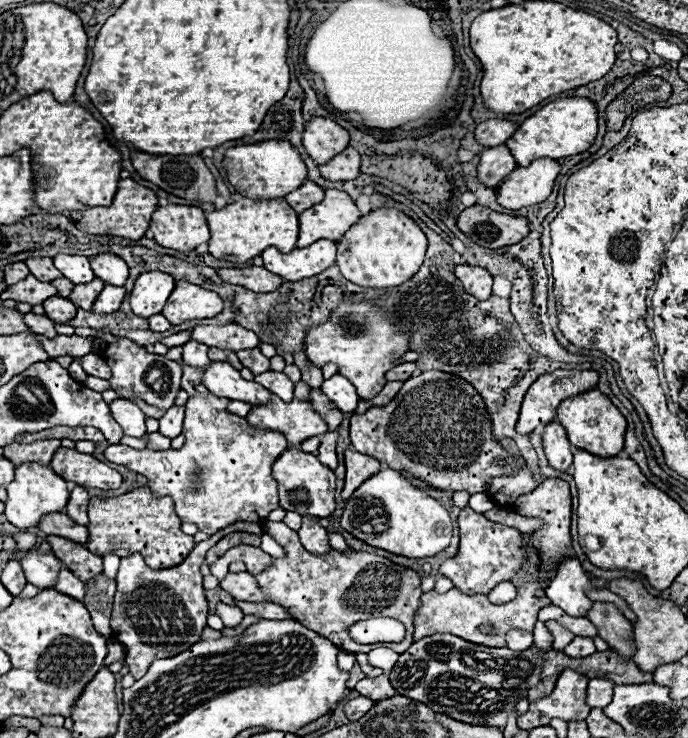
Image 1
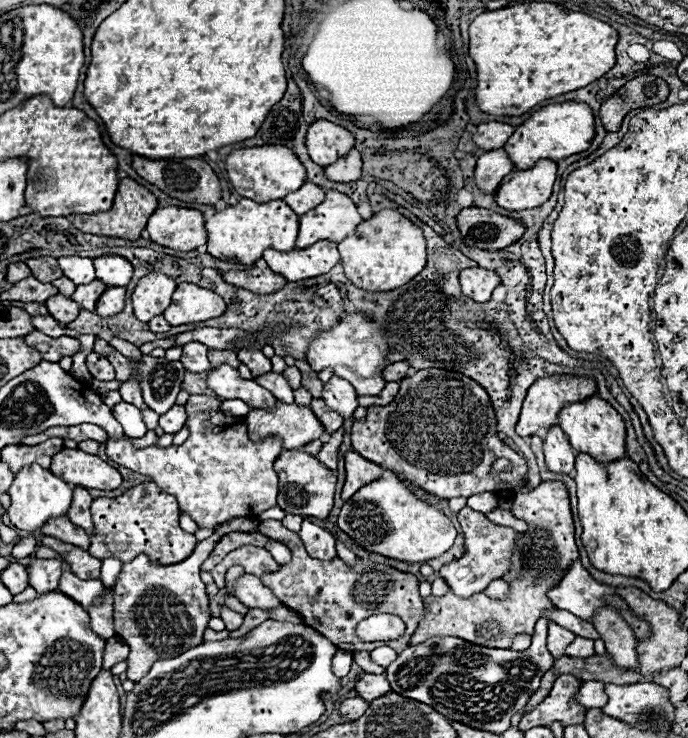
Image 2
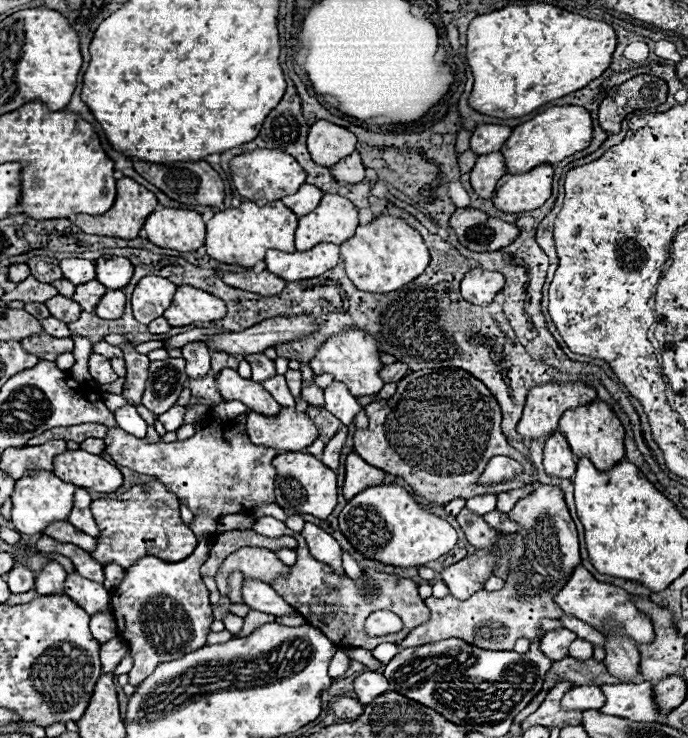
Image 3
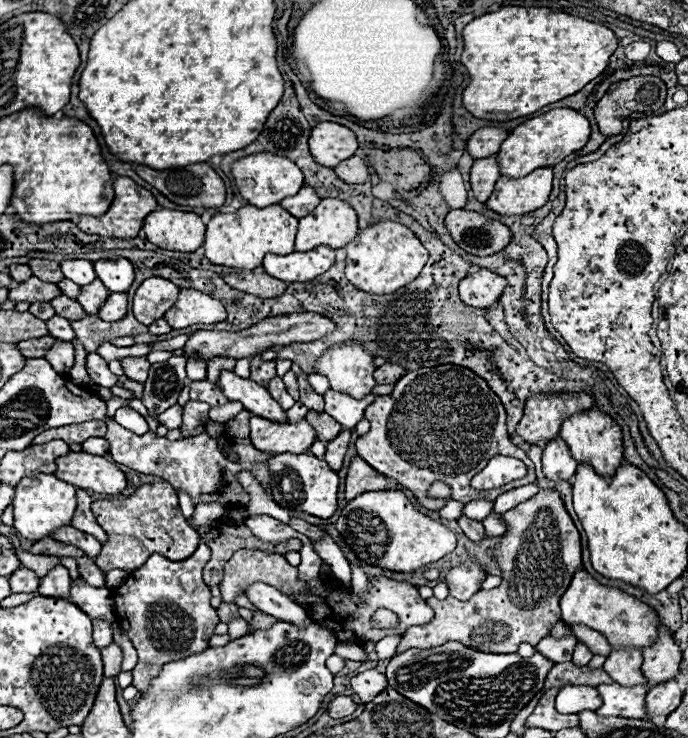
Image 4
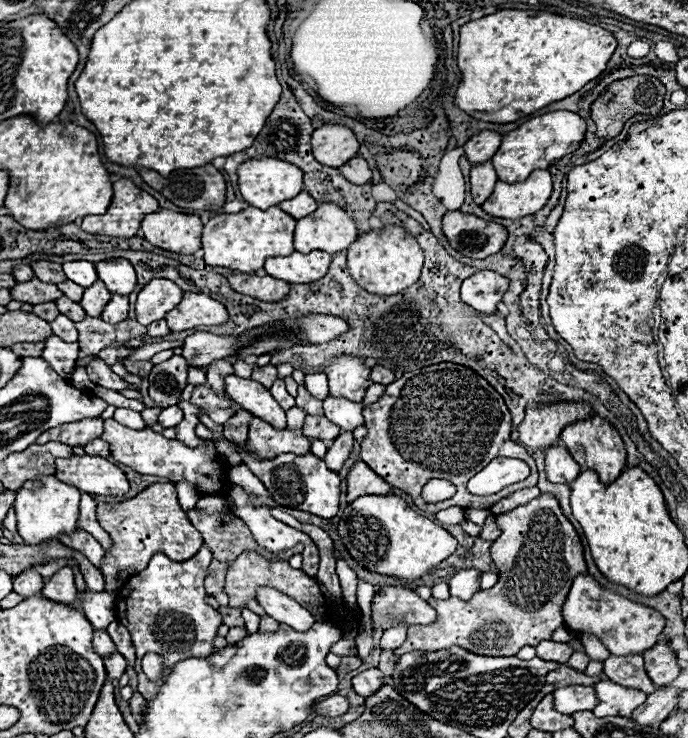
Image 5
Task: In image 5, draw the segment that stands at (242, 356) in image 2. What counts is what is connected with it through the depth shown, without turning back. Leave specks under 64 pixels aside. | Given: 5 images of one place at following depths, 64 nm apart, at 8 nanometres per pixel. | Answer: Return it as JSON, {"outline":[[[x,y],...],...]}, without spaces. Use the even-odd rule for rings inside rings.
{"outline":[[[266,364],[266,366],[252,366],[252,380],[260,382],[260,384],[262,384],[262,386],[266,386],[266,388],[270,388],[270,386],[272,386],[272,382],[278,378],[276,374],[278,374],[278,372],[276,372],[276,366],[274,366],[274,364]]]}

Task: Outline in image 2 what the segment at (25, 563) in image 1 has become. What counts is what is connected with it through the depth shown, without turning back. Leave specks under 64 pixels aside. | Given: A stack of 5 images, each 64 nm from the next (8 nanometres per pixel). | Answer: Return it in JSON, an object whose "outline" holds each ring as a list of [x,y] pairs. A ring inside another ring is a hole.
{"outline":[[[32,556],[28,562],[28,578],[30,578],[30,586],[38,590],[38,594],[44,592],[52,592],[58,588],[60,582],[60,560],[54,558],[36,558]]]}

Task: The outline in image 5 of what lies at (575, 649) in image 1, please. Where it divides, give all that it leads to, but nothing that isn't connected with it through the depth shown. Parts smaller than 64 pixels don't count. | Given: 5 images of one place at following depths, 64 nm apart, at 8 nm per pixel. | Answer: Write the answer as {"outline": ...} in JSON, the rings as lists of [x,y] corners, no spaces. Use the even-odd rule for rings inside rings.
{"outline":[[[574,652],[572,656],[570,656],[570,660],[568,660],[568,666],[572,666],[574,670],[586,670],[586,666],[588,666],[588,662],[590,662],[590,658],[584,654],[584,652]]]}

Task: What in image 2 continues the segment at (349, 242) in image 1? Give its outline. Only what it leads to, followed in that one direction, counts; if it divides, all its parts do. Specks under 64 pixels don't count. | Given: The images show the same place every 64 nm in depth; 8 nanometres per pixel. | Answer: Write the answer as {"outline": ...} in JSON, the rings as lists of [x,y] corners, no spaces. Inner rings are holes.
{"outline":[[[388,208],[358,224],[350,236],[338,242],[338,252],[346,278],[358,288],[370,292],[400,288],[418,276],[426,264],[426,240],[422,230],[402,214]]]}

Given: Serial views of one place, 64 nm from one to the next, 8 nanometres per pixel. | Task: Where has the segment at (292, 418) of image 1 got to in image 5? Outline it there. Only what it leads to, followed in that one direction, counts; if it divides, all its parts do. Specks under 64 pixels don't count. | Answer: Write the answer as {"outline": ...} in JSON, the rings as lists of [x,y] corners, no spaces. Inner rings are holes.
{"outline":[[[260,418],[250,420],[250,432],[248,432],[248,450],[254,452],[260,460],[270,460],[272,456],[292,452],[302,456],[304,452],[310,452],[312,440],[308,440],[302,430],[288,430],[288,428],[272,428],[268,422]]]}

